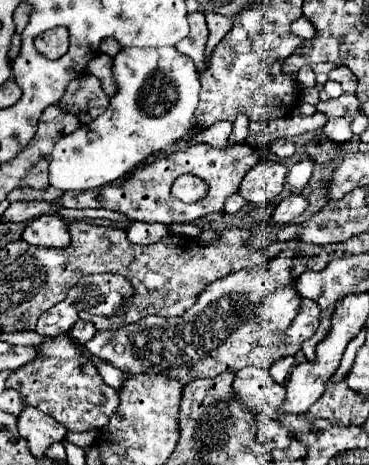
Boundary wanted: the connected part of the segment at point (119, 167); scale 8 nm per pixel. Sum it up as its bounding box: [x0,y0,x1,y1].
[50,46,200,192]

